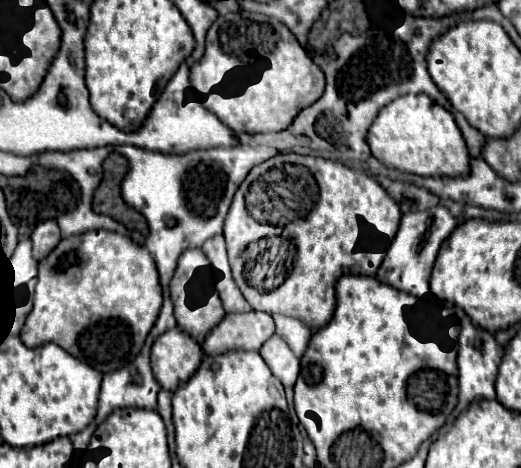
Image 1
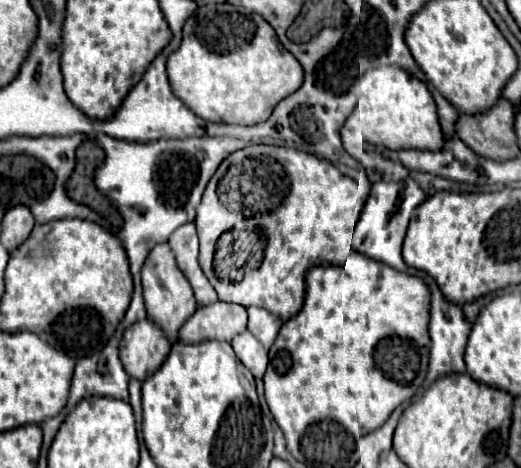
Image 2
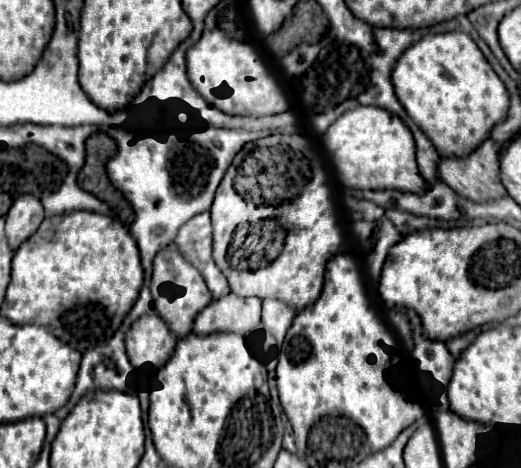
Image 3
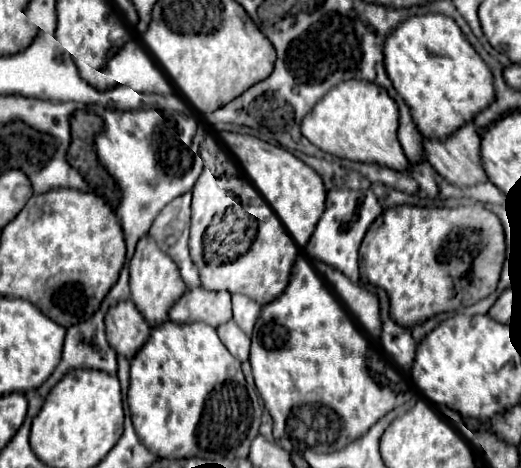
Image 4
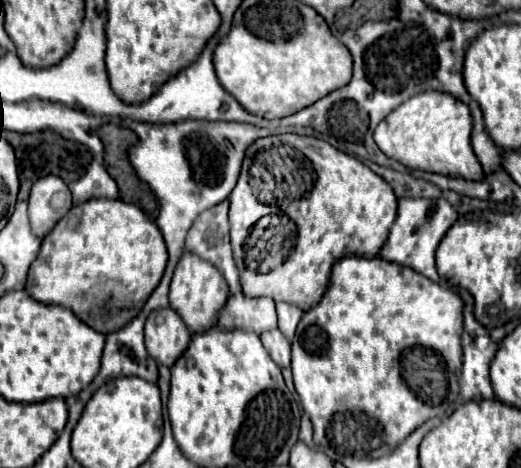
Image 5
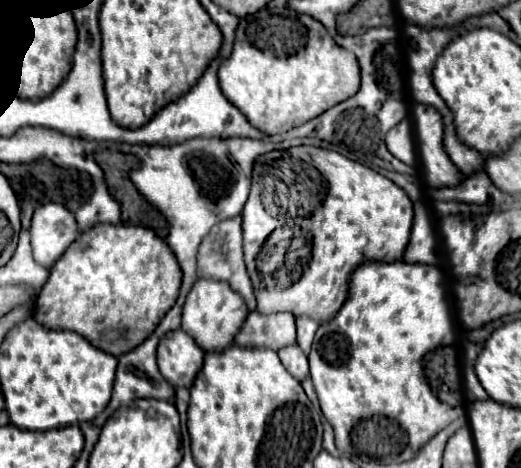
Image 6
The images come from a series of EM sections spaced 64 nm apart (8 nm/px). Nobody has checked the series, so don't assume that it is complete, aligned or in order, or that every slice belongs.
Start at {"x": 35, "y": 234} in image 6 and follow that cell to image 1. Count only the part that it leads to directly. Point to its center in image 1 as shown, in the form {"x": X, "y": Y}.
{"x": 48, "y": 234}

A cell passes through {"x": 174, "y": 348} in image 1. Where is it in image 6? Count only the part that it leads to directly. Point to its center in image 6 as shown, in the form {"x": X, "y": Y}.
{"x": 181, "y": 359}

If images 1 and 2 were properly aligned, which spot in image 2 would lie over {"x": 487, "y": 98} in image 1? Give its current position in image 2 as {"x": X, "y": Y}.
{"x": 460, "y": 67}

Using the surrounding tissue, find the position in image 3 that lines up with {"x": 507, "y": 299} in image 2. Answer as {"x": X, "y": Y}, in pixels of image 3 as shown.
{"x": 494, "y": 329}

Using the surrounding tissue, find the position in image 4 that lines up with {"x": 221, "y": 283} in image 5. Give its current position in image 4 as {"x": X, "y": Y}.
{"x": 178, "y": 281}

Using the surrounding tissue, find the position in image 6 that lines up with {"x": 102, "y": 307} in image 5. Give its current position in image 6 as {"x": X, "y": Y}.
{"x": 115, "y": 329}

